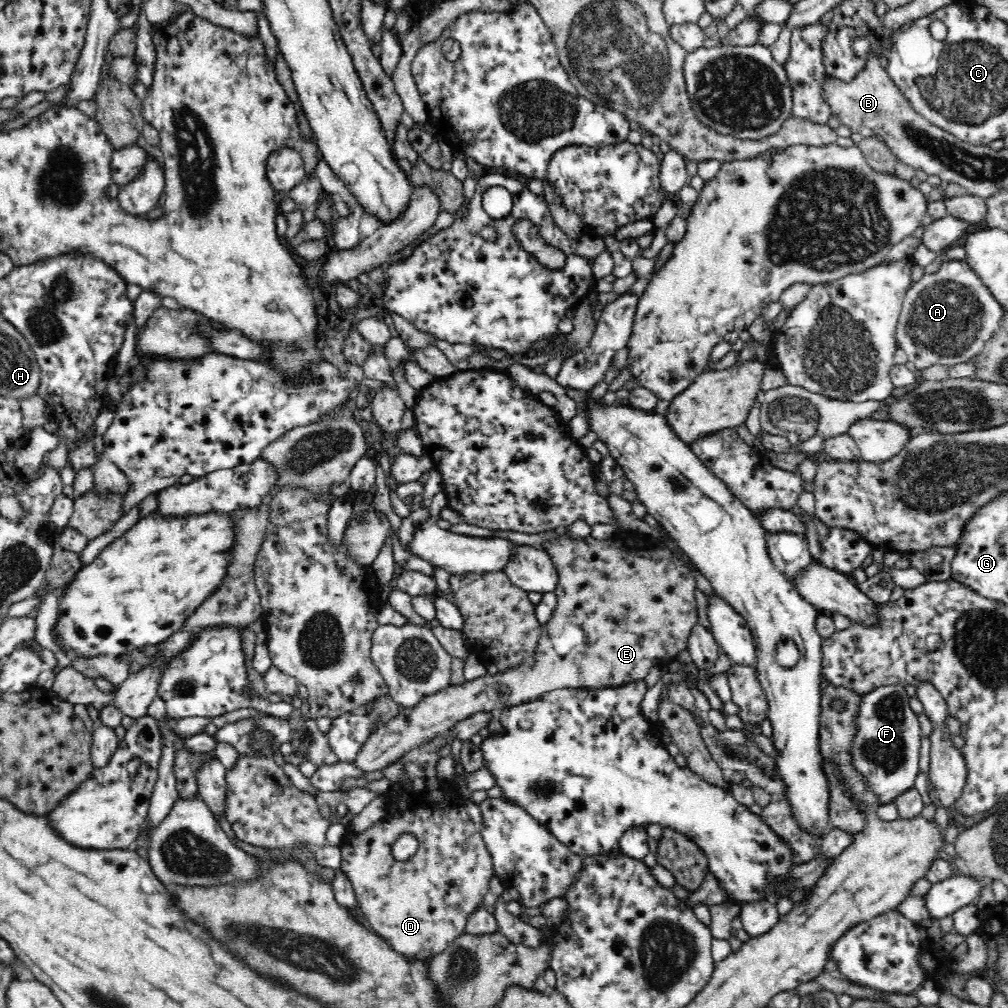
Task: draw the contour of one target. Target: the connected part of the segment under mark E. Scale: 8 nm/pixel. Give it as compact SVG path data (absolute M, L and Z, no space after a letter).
M568 530L556 533L552 540L542 542L542 549L550 555L558 577L554 590L558 606L554 616L544 626L537 663L529 670L520 667L514 671L498 672L493 677L484 675L473 681L466 680L460 686L449 685L432 696L424 697L412 710L394 719L388 727L382 727L378 732L369 735L352 760L358 770L382 770L411 746L436 734L448 736L457 722L466 720L470 714L476 712L509 709L534 702L558 688L601 689L642 681L652 666L659 665L664 660L672 661L681 650L687 648L690 628L697 621L694 594L696 581L683 561L673 556L671 549L650 546L650 554L644 556L628 548L628 540L596 540L589 536L577 541L570 538Z

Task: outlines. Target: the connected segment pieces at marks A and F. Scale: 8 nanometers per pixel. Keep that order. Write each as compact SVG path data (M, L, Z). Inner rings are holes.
M949 260L938 272L923 275L907 292L896 331L897 347L902 348L918 370L935 364L954 364L976 359L1002 323L1002 309L988 287L978 278L966 260Z
M879 686L865 696L861 704L860 725L857 743L854 744L857 764L868 773L873 788L890 803L903 792L912 788L918 774L918 759L922 730L918 715L910 707L910 696L904 686Z

